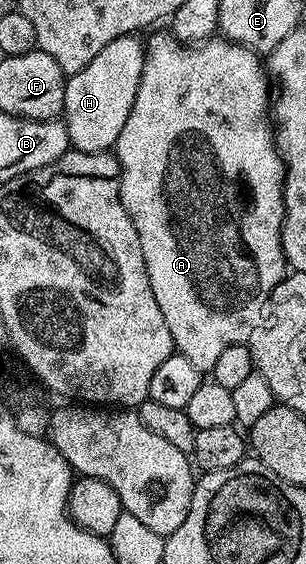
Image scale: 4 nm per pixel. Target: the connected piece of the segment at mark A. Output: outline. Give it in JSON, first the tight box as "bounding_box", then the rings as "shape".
{"bounding_box":[112,33,288,373],"shape":[[[166,33],[152,36],[145,48],[144,73],[140,77],[140,89],[136,89],[136,105],[132,105],[132,113],[128,115],[128,121],[112,148],[113,154],[118,156],[120,168],[118,188],[124,209],[132,217],[132,225],[136,225],[140,249],[144,249],[148,281],[152,285],[156,305],[160,305],[160,313],[164,313],[164,325],[168,325],[168,333],[172,333],[175,352],[188,357],[188,361],[192,361],[198,371],[210,373],[213,372],[216,361],[220,361],[220,353],[224,353],[224,349],[228,349],[230,344],[250,340],[252,333],[262,322],[262,308],[269,301],[272,289],[276,289],[276,285],[288,271],[282,252],[284,168],[278,148],[274,146],[274,132],[268,126],[267,119],[267,111],[272,103],[272,87],[268,82],[268,71],[263,60],[261,63],[258,60],[261,58],[250,48],[231,43],[225,37],[214,37],[201,45],[189,47],[179,43],[173,34]]]}

